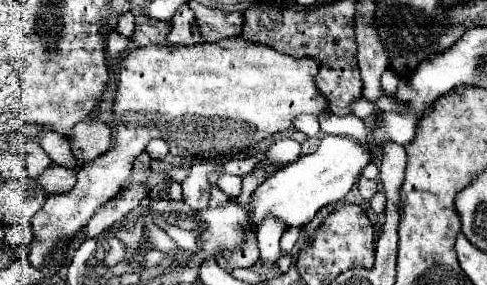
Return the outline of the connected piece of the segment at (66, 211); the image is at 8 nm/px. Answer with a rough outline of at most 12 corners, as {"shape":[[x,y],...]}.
{"shape":[[241,37],[119,61],[113,149],[33,217],[77,237],[151,139],[219,159],[327,103],[315,59]]}

